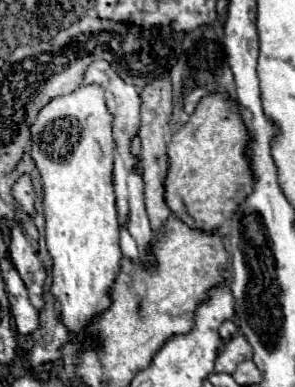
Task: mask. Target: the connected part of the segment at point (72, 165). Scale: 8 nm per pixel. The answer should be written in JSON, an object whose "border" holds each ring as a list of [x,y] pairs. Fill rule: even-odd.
{"border":[[[99,85],[79,87],[69,95],[51,99],[31,125],[31,157],[41,173],[43,183],[43,213],[45,213],[45,241],[53,259],[53,285],[51,295],[59,301],[61,321],[65,329],[77,337],[87,349],[99,349],[99,339],[85,329],[103,311],[111,307],[111,289],[119,273],[121,249],[119,249],[119,221],[113,193],[113,133],[111,113],[107,111],[103,89]]]}

